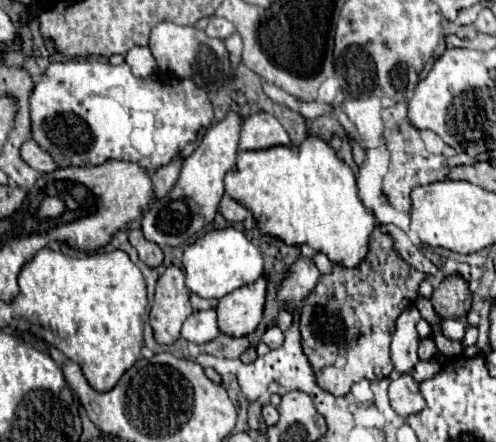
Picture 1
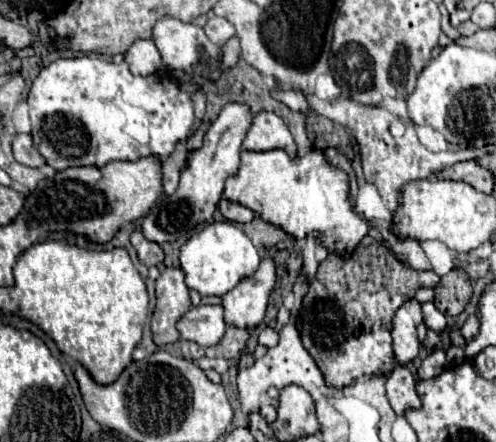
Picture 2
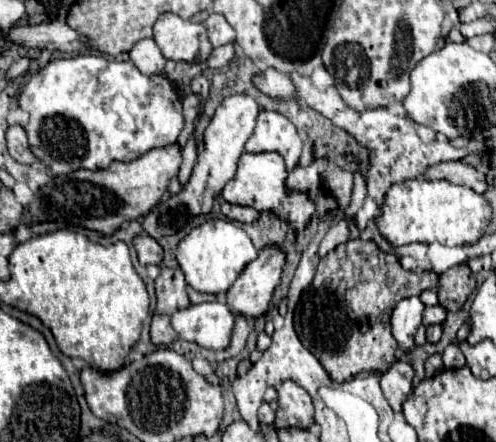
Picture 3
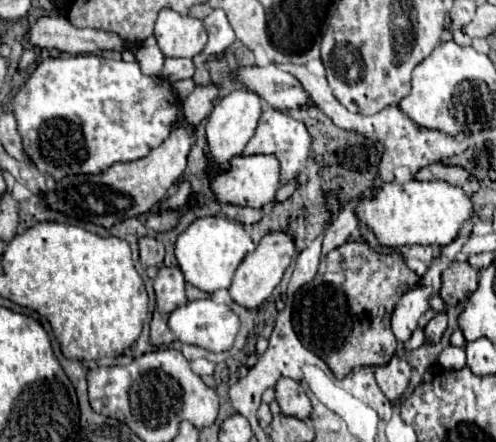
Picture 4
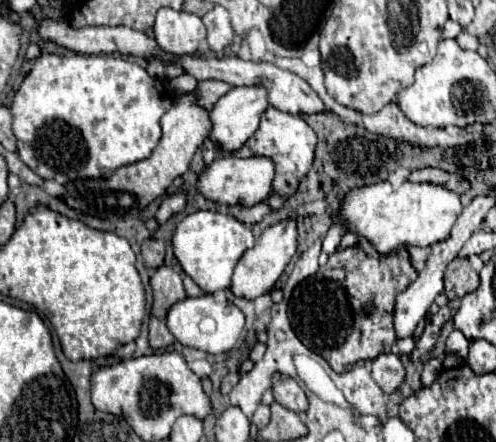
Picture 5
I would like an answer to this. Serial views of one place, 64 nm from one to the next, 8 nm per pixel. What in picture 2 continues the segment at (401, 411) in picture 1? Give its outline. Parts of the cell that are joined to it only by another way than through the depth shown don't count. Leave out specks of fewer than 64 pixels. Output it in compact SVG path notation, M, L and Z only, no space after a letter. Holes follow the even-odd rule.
M396 366L386 376L386 396L398 416L404 416L408 408L420 408L414 374L408 366Z

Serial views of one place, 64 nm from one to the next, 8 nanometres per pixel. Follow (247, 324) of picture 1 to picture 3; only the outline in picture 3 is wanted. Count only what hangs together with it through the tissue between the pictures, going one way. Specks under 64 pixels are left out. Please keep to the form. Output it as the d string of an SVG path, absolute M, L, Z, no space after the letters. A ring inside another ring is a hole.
M264 246L252 264L228 288L228 306L234 314L262 316L270 304L274 288L280 284L286 254L278 246Z

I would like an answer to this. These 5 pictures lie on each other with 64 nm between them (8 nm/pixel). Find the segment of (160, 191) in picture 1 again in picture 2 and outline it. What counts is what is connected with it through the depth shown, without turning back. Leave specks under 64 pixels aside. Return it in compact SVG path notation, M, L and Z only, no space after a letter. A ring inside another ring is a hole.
M186 140L176 144L176 150L172 152L172 156L166 160L164 164L164 192L172 194L178 188L178 178L180 178L180 168L184 164L188 156L188 148L186 148Z

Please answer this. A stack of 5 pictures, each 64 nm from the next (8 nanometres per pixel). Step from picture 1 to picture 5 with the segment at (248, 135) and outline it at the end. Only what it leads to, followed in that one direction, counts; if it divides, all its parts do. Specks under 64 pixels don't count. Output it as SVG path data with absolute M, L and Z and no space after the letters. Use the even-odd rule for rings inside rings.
M270 106L260 120L260 128L246 140L246 144L240 150L234 152L234 156L240 156L240 158L266 156L266 158L270 158L274 162L274 172L276 172L274 180L272 180L272 194L278 194L284 200L288 200L298 190L302 178L312 170L316 144L318 144L316 132L304 122L302 116L294 116L294 114L288 114L288 112L282 112L274 106Z

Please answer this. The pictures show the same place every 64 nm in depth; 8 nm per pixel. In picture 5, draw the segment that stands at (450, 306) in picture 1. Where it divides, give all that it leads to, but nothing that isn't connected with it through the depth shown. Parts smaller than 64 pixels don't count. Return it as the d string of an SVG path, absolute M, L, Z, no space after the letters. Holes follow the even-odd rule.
M456 258L448 264L444 274L444 294L448 300L462 298L468 292L474 292L480 286L478 272L470 266L468 258Z

